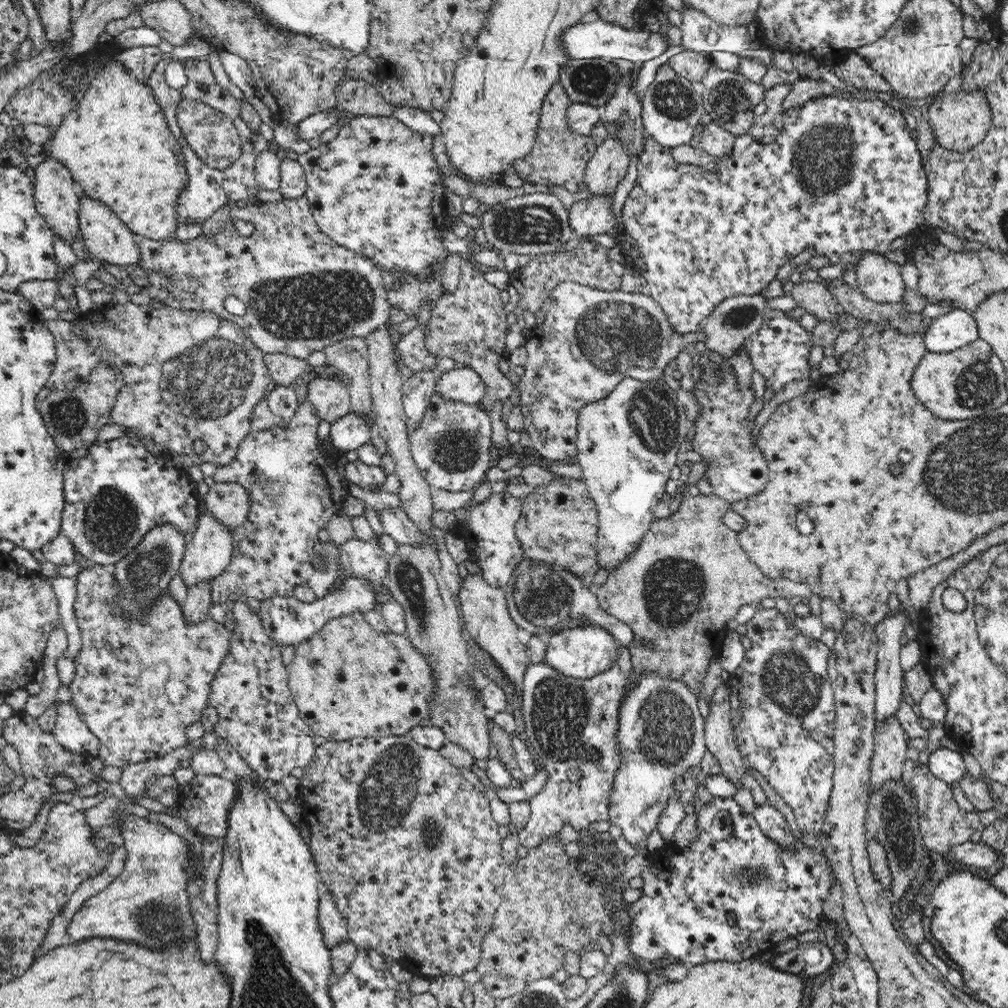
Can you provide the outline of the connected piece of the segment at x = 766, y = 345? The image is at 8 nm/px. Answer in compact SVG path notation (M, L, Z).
M770 308L766 311L762 326L743 345L754 370L762 374L765 386L774 393L780 392L788 382L810 378L810 370L815 365L809 362L813 346L811 328L803 327L800 320L788 317L786 312Z

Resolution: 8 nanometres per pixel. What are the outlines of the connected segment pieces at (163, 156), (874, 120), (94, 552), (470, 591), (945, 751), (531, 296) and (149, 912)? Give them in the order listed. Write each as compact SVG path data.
M104 62L94 68L94 78L90 80L90 86L78 106L53 130L52 144L43 153L37 153L37 158L46 156L61 162L71 172L81 194L112 209L138 237L154 241L175 237L179 227L176 221L177 198L189 179L187 164L181 146L147 83L138 82L119 62Z
M824 95L812 99L800 108L787 109L783 112L784 126L776 140L761 142L752 136L735 136L732 152L716 158L716 170L710 172L695 164L678 163L668 150L652 137L647 136L643 151L637 163L637 180L625 200L622 214L617 218L617 243L621 245L626 263L634 266L636 275L642 275L648 281L648 294L666 313L670 327L676 333L686 334L700 331L704 318L708 318L714 308L726 298L736 295L760 295L768 284L778 276L778 269L788 260L796 258L807 248L814 249L814 256L828 257L832 264L838 264L844 253L871 251L886 253L888 246L897 238L908 236L918 226L924 224L924 209L928 196L928 177L925 163L922 162L915 138L907 125L906 115L896 111L880 99L852 99Z
M122 437L115 438L110 441L96 441L89 446L88 453L81 458L72 459L67 463L67 468L63 471L64 475L64 510L62 510L61 530L74 545L75 550L84 559L89 562L102 565L104 567L112 568L119 560L122 560L141 540L142 537L154 526L164 523L174 525L174 529L180 531L184 535L188 530L194 526L194 522L198 520L201 514L201 505L204 502L196 488L196 483L190 479L186 470L175 466L172 462L170 454L157 455L152 454L136 437Z
M476 573L468 575L465 581L462 580L456 600L460 601L461 620L465 632L498 663L502 672L514 685L518 696L522 697L524 672L532 662L527 655L527 645L520 643L518 639L519 626L508 615L504 592L504 588L490 586L481 573Z
M938 748L930 754L927 764L941 781L948 785L959 785L964 773L968 773L963 760L962 751L950 750L950 748Z
M582 240L576 248L562 252L562 254L549 253L534 256L525 268L511 276L509 285L518 291L520 296L517 306L536 314L548 305L548 300L554 288L559 283L571 281L580 285L588 286L596 290L608 292L619 290L620 278L613 272L610 266L609 251L596 244L594 240Z
M130 810L116 812L111 824L119 828L124 837L124 870L102 892L82 904L69 922L66 933L76 941L114 938L134 942L150 950L164 950L174 940L196 940L196 924L186 886L190 878L198 886L203 886L203 880L196 873L194 861L190 859L188 842L166 826L148 817L138 817Z

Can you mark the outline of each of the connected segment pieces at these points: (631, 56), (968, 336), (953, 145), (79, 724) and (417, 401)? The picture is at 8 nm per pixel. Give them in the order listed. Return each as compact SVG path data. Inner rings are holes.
M597 17L573 24L561 34L561 46L570 59L603 58L622 59L636 64L652 60L668 49L668 42L659 31L628 30Z
M959 308L933 319L923 334L927 351L942 354L963 348L978 339L975 318Z
M956 92L940 97L929 105L928 122L934 131L935 142L955 155L974 148L989 132L991 110L983 92Z
M58 702L57 720L52 733L67 752L98 759L99 738L90 733L71 703Z
M439 358L439 362L430 370L415 372L409 379L405 378L402 384L402 402L407 416L407 427L412 432L426 412L430 396L435 392L436 383L444 374L456 369L455 361L450 358Z

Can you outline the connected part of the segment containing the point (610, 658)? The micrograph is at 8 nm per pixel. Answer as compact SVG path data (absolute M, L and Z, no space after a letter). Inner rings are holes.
M592 624L585 627L571 626L546 636L545 640L544 662L556 669L558 673L578 679L587 679L608 671L614 666L614 662L618 658L618 648L620 648L620 642L612 636L612 633Z

